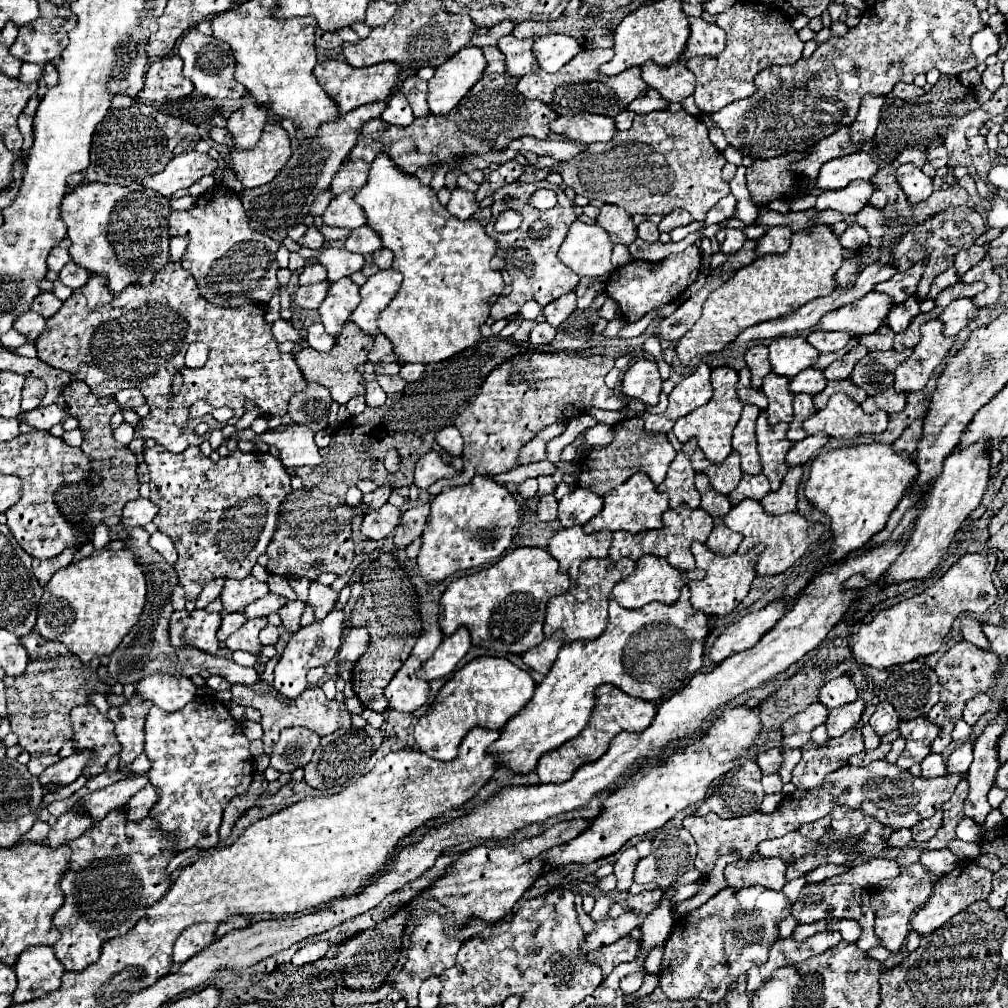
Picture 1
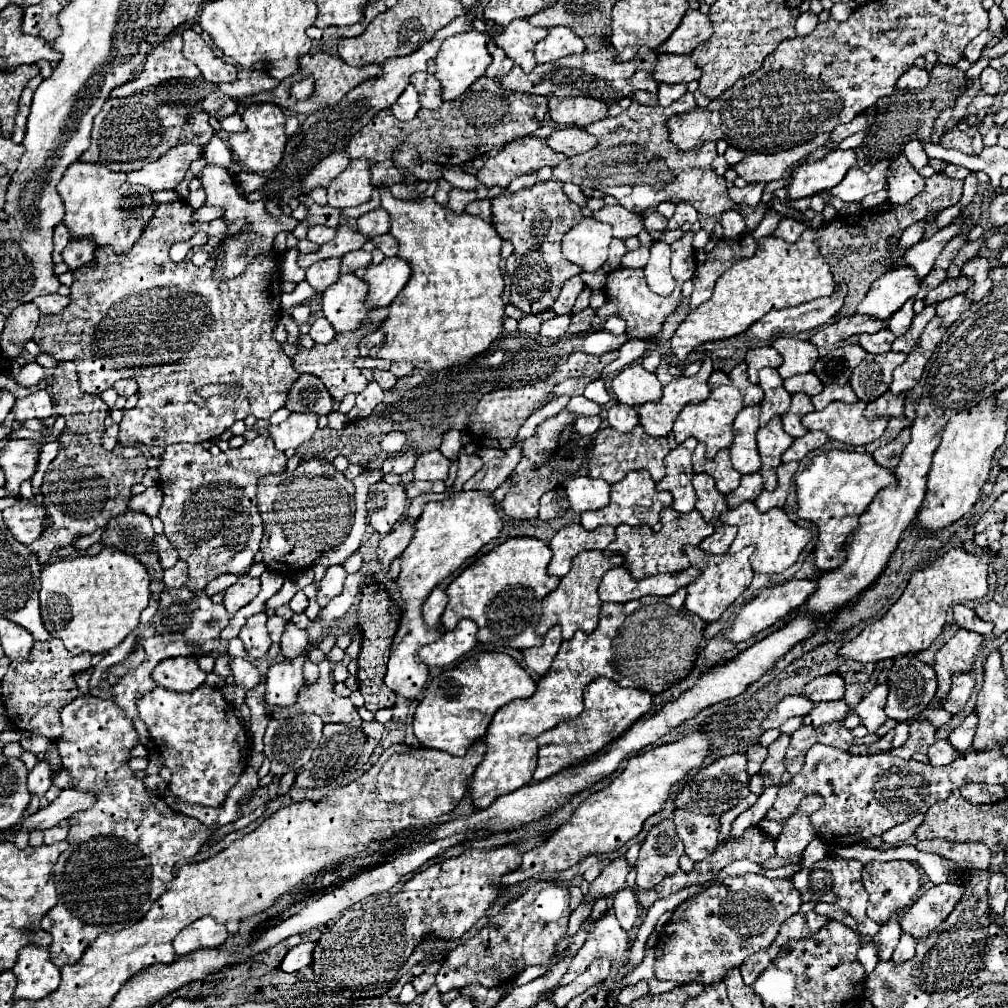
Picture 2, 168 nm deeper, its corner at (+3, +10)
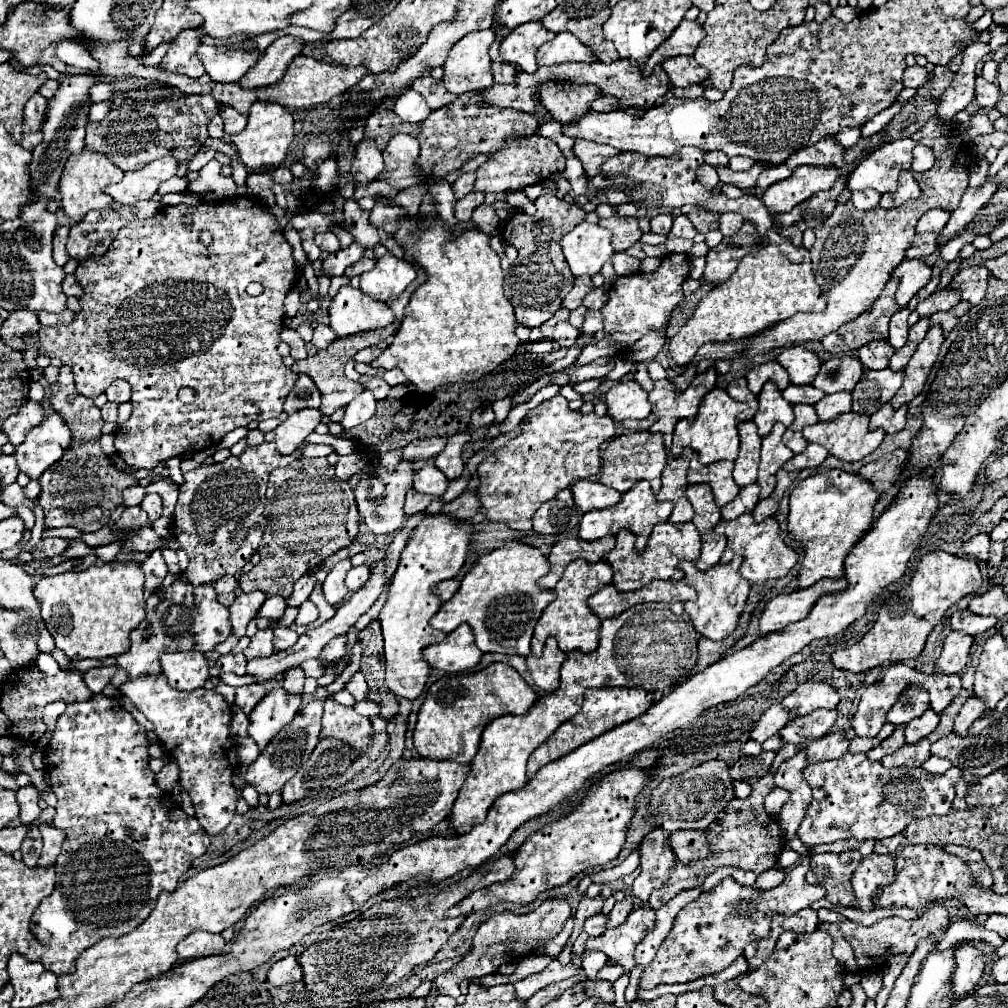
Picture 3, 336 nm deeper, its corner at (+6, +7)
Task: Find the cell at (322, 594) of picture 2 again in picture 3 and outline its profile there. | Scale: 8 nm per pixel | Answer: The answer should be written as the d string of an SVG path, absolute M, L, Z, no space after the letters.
M346 558L346 560L338 562L338 564L332 568L332 572L328 574L326 582L322 584L322 592L324 592L324 598L328 600L328 604L338 606L338 604L342 604L342 602L346 600L346 596L348 596L350 590L348 590L348 586L346 586L344 578L346 578L346 574L348 574L350 568L352 568L352 562Z

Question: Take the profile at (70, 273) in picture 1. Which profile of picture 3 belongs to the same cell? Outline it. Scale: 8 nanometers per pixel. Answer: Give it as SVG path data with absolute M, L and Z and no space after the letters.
M144 200L132 206L120 206L120 208L110 208L110 210L92 210L88 212L80 222L76 222L70 228L70 238L68 238L68 254L74 260L84 260L90 256L102 256L106 254L110 242L118 236L120 228L124 228L132 220L142 220L142 218L152 218L158 212L160 204L154 200Z

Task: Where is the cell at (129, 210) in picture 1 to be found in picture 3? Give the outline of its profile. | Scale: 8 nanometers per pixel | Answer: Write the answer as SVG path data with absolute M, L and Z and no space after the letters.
M82 150L80 154L70 154L60 178L60 204L62 210L74 220L82 220L86 216L86 212L90 210L106 210L112 208L112 202L108 198L108 194L104 194L104 188L108 184L113 184L121 181L124 172L115 164L110 164L110 160L94 150Z

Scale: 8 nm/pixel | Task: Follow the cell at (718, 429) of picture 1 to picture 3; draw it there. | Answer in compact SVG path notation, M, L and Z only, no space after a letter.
M714 388L712 392L706 394L702 408L696 416L694 422L682 420L676 424L674 430L674 442L672 442L672 456L678 458L682 448L692 448L698 454L698 460L702 464L712 464L720 460L736 460L738 458L738 430L736 430L736 414L740 412L740 402L734 402L726 390Z

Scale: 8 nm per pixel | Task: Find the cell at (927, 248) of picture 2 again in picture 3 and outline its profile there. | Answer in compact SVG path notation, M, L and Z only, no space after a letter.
M986 180L980 188L972 188L972 186L966 188L966 192L964 192L964 196L960 200L960 206L952 212L952 218L950 218L948 226L944 228L944 234L952 236L956 230L962 230L966 226L966 222L976 216L976 210L980 206L984 206L992 198L992 194L996 190L998 190L996 180Z

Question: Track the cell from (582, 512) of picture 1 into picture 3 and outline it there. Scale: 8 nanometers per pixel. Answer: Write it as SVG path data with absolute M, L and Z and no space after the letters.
M578 480L572 488L574 494L574 502L582 512L590 512L590 510L604 510L610 508L614 504L620 502L622 494L606 488L604 484L596 482L596 480Z

